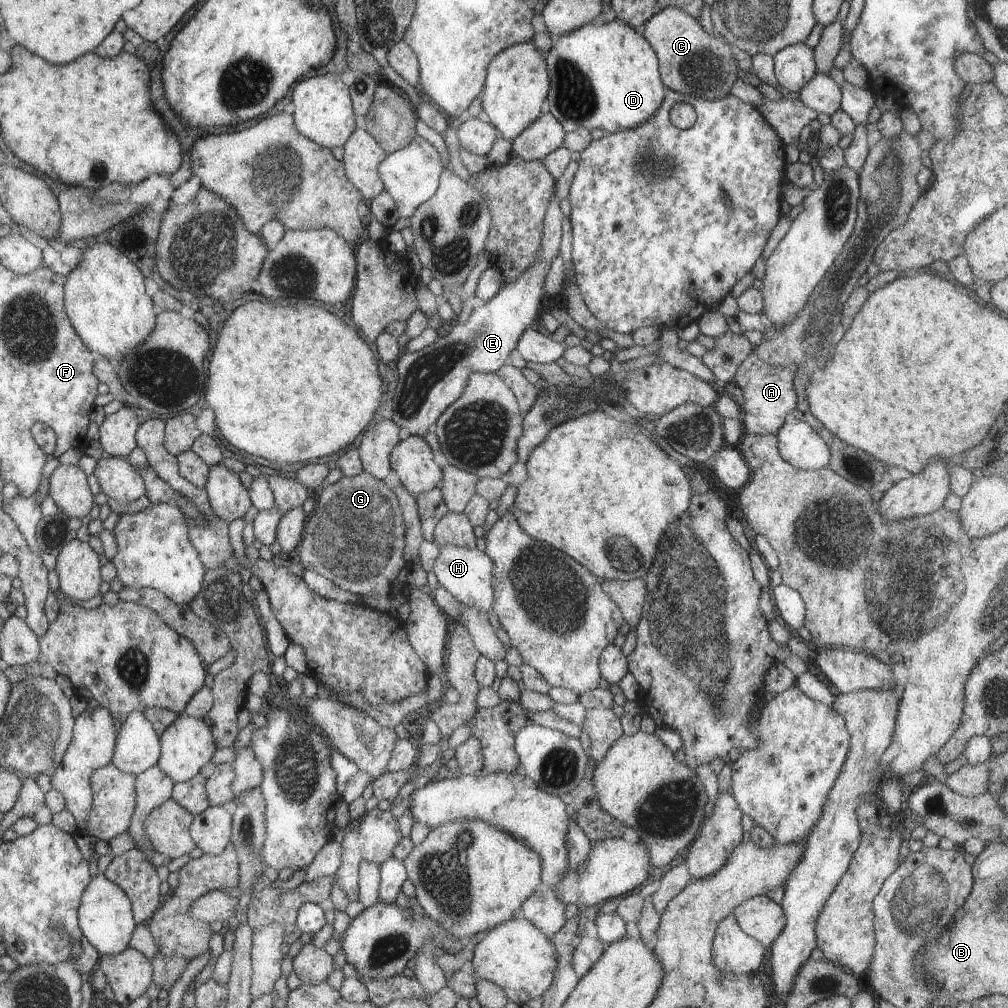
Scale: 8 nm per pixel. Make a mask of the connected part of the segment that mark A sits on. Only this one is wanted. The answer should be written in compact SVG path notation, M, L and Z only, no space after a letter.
M755 348L743 360L734 375L733 382L740 387L746 399L741 406L741 423L746 435L775 435L798 404L793 380L798 376L798 367L777 367L766 364L758 358Z

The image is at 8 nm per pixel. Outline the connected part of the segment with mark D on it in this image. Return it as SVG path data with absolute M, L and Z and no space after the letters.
M618 18L601 26L588 23L559 39L545 54L550 79L547 101L549 113L562 124L566 133L574 132L577 127L589 131L601 128L605 134L627 131L656 114L669 89L662 82L654 49L629 24Z

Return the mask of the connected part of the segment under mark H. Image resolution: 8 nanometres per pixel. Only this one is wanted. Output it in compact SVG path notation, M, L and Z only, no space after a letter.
M444 545L439 547L439 556L433 566L438 582L462 605L488 613L493 609L495 601L495 586L493 585L494 565L492 559L474 547L457 547Z

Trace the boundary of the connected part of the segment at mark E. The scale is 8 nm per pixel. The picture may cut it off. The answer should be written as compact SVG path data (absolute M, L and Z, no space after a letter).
M556 194L552 195L543 220L542 244L537 253L537 261L531 267L528 267L513 283L504 284L498 291L498 294L486 301L486 304L476 307L466 322L453 323L453 328L448 334L439 336L433 343L425 346L422 350L415 352L406 351L400 354L395 367L399 376L397 386L390 398L392 399L392 410L394 411L392 420L402 430L408 430L411 435L425 438L428 428L433 428L432 424L437 421L444 409L461 395L469 374L473 372L497 372L504 365L509 364L522 333L539 321L542 313L541 298L545 294L544 279L548 274L548 270L550 270L552 259L559 253L559 246L561 245L562 221L565 216L560 209L560 201Z

